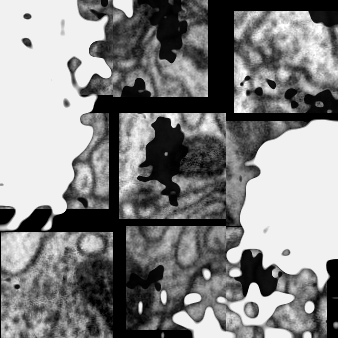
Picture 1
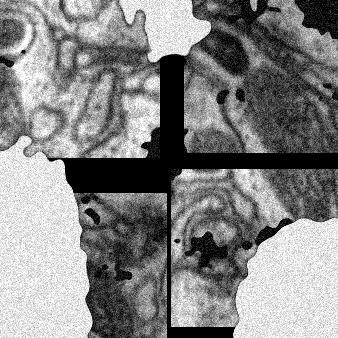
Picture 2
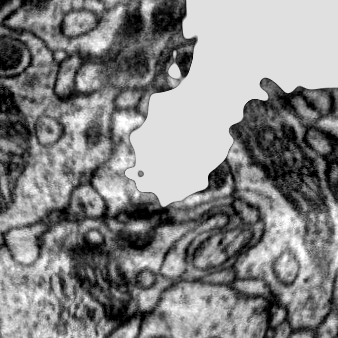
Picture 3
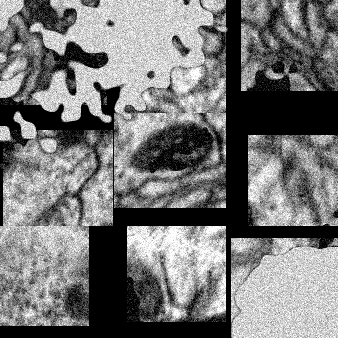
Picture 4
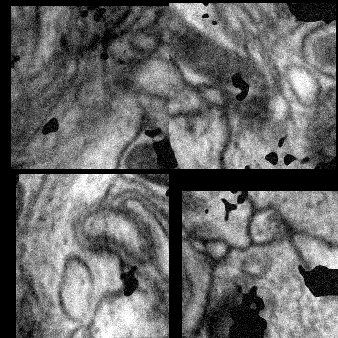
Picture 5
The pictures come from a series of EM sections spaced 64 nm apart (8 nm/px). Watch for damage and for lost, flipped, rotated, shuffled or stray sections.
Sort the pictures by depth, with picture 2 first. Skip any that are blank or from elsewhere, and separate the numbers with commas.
2, 3, 1, 5, 4

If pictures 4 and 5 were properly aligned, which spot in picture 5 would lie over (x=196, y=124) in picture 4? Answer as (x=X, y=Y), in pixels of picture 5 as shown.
(x=143, y=142)

